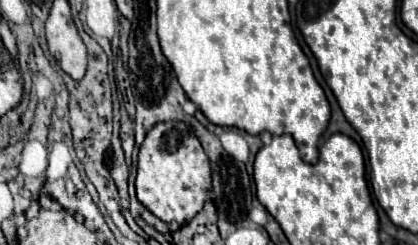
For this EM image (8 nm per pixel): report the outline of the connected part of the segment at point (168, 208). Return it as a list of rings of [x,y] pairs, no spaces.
[[[183,121],[157,123],[145,137],[137,159],[137,199],[159,219],[185,225],[201,209],[211,187],[211,165],[191,125]]]

